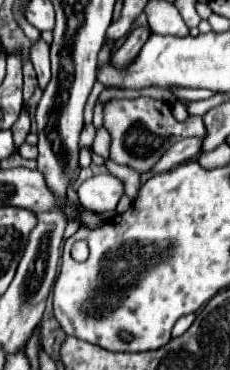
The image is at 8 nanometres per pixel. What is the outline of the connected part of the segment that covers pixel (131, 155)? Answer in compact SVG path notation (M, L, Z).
M138 97L138 99L110 99L106 103L106 109L104 109L104 127L108 129L110 137L112 137L112 143L110 143L110 159L118 165L128 165L132 169L136 169L138 173L148 173L150 167L158 161L158 155L162 155L162 151L166 151L166 147L174 145L176 141L180 139L186 139L186 137L200 137L202 141L206 139L206 127L204 127L204 121L202 117L188 117L186 121L176 121L172 117L172 111L170 107L164 103L164 101L156 101L156 99L150 99L150 97Z

